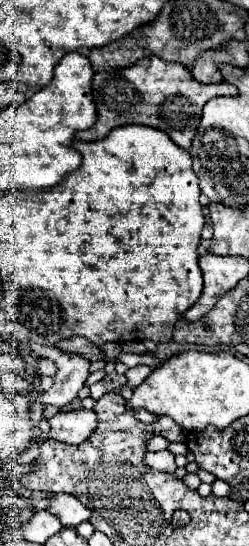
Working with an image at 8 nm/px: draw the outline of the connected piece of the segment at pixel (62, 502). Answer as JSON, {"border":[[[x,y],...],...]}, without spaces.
{"border":[[[55,494],[47,510],[53,512],[63,522],[63,526],[77,526],[91,518],[89,508],[85,508],[85,504],[81,504],[77,496],[71,494]]]}

